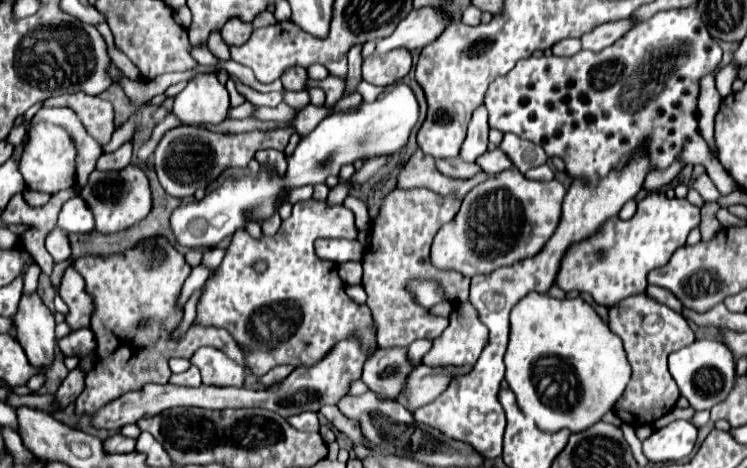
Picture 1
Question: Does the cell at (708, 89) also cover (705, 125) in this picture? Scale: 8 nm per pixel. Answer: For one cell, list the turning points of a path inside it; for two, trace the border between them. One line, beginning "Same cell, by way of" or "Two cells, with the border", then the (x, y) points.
Same cell, by way of (708, 107)

